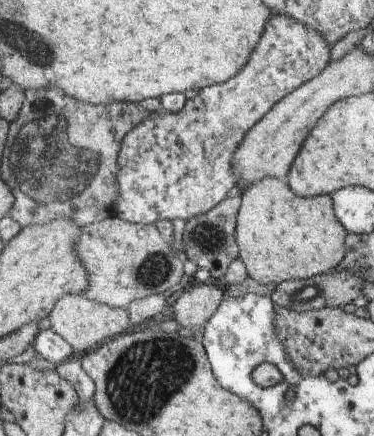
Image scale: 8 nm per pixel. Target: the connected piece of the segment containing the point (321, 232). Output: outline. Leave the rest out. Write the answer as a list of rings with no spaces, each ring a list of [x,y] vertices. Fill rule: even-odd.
[[[270,176],[254,182],[242,197],[235,235],[240,248],[240,258],[244,260],[250,277],[258,283],[268,286],[288,280],[313,278],[342,266],[342,260],[346,257],[346,237],[349,231],[338,219],[333,195],[304,197],[292,189],[288,179]]]

